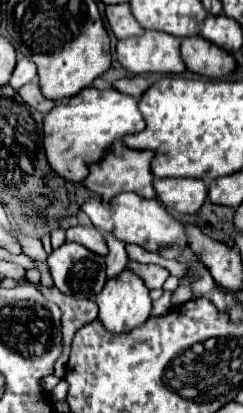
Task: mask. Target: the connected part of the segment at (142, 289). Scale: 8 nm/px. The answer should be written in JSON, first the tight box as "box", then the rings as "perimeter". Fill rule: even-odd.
{"box":[98,271,152,333],"perimeter":[[[122,271],[118,277],[108,279],[98,299],[98,319],[110,333],[128,333],[142,327],[152,311],[150,291],[134,273]]]}

